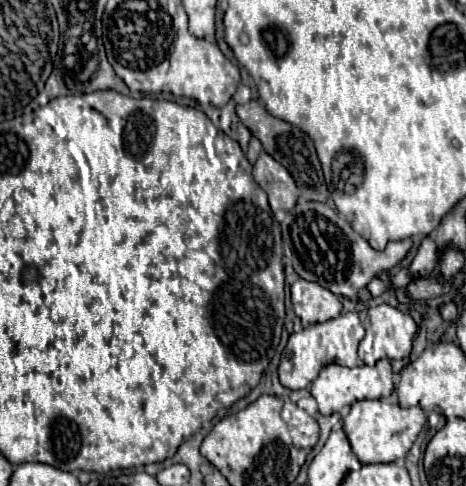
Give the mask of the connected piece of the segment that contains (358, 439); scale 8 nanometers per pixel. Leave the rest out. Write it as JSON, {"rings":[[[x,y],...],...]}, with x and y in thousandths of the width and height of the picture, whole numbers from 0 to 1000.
{"rings":[[[773,823],[751,835],[751,848],[738,856],[738,889],[755,914],[760,934],[777,955],[807,951],[850,951],[871,938],[906,877],[914,872],[914,852],[906,840],[863,840],[824,823]]]}

